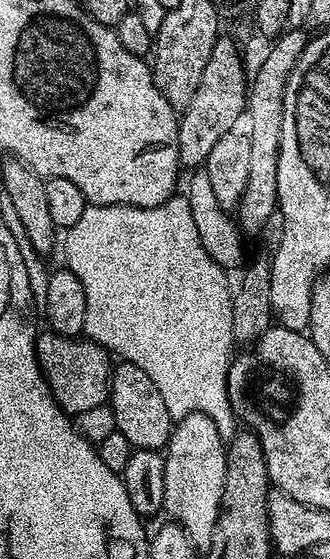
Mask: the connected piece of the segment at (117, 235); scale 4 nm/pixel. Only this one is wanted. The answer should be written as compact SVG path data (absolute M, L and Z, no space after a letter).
M184 194L171 196L162 206L153 208L135 208L125 204L115 204L114 206L102 206L94 204L85 207L82 218L74 222L72 228L67 229L62 236L62 248L64 244L63 263L78 278L82 284L82 290L86 294L86 322L84 323L83 335L87 339L93 340L95 344L100 344L113 357L119 358L123 363L138 366L138 370L148 375L150 382L158 386L162 393L162 399L166 401L166 410L170 410L173 421L180 421L190 414L201 412L206 414L218 428L218 434L224 441L231 441L238 431L236 420L232 417L232 404L228 394L228 367L232 365L234 359L234 341L232 338L232 294L233 289L228 288L228 280L224 269L220 268L203 249L202 241L198 238L197 227L194 226L193 215L190 214L190 204Z

